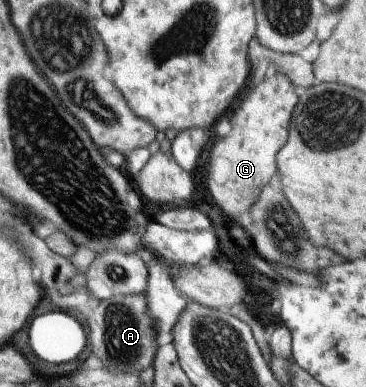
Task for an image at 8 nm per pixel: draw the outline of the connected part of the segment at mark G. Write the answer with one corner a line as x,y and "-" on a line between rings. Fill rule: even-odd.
272,70
253,87
251,93
235,107
231,117
231,135
215,143
211,151
207,187
215,204
231,220
251,211
261,189
275,175
276,155
287,141
289,117
298,94
287,75

